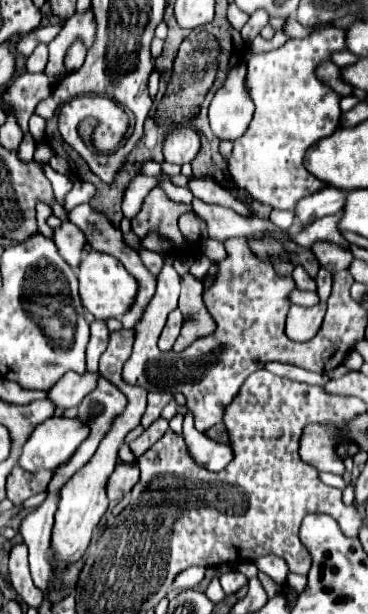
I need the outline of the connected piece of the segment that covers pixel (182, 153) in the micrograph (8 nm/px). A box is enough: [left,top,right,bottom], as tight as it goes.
[163,125,199,163]

